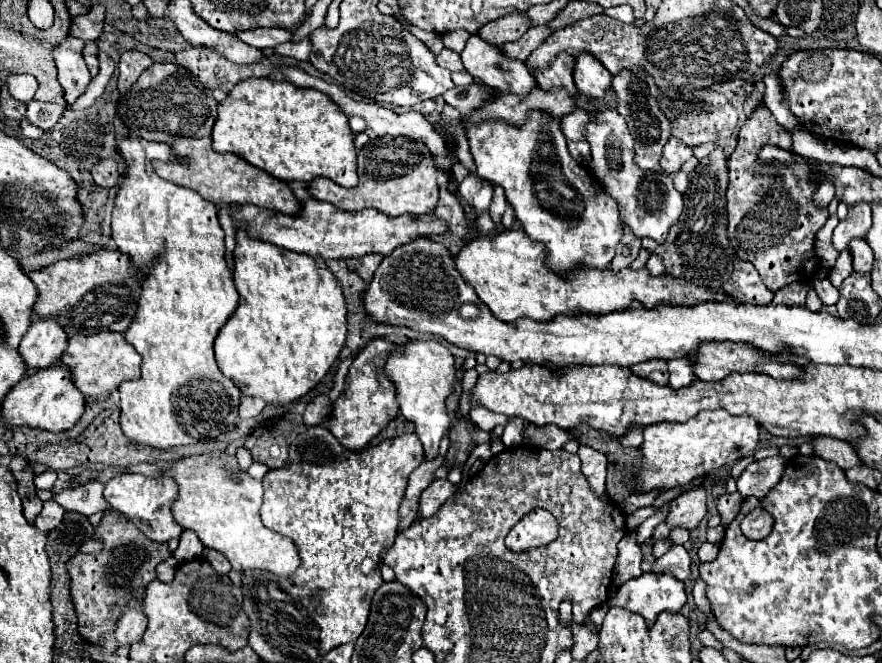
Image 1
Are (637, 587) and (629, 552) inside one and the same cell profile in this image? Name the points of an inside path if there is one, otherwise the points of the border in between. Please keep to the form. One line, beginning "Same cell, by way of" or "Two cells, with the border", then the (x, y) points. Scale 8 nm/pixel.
Two cells, with the border (617, 588), (624, 582), (627, 582), (632, 578), (637, 578), (638, 576), (641, 576), (643, 572)

